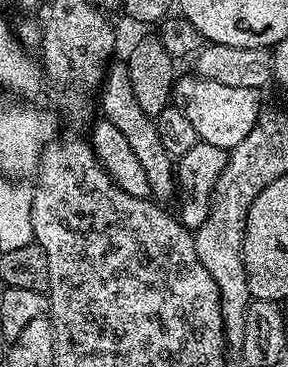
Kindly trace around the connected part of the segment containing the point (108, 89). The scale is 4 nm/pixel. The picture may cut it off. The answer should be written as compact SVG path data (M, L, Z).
M115 62L107 69L107 75L103 78L103 87L97 93L97 101L103 107L102 119L113 122L121 134L129 141L133 154L141 161L141 166L145 169L145 174L149 177L151 196L156 201L164 202L176 195L177 192L177 164L176 161L161 146L161 134L157 134L157 126L154 119L141 110L141 105L137 103L137 98L133 95L133 84L129 82L129 70L126 63Z

